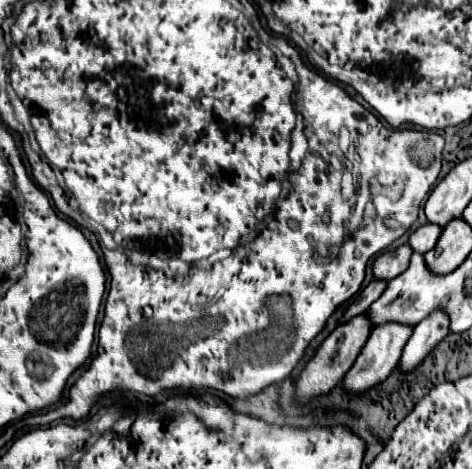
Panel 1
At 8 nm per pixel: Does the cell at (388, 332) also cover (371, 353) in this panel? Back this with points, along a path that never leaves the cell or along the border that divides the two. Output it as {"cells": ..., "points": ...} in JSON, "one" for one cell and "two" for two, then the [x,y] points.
{"cells":"one","points":[[381,345]]}

